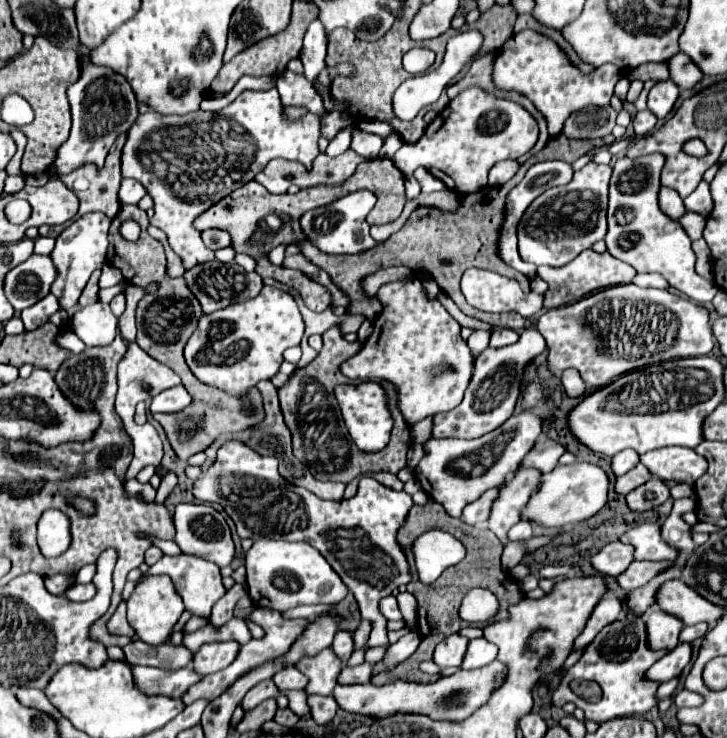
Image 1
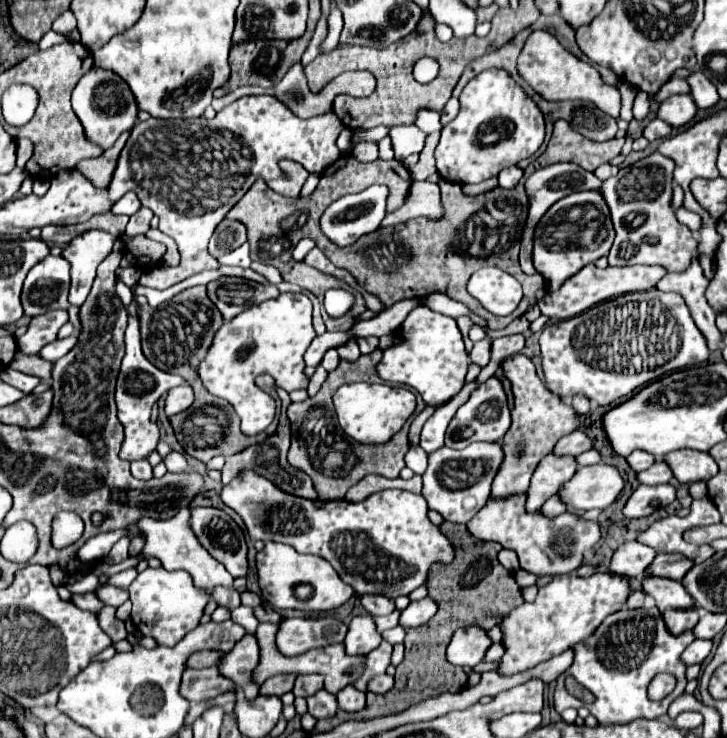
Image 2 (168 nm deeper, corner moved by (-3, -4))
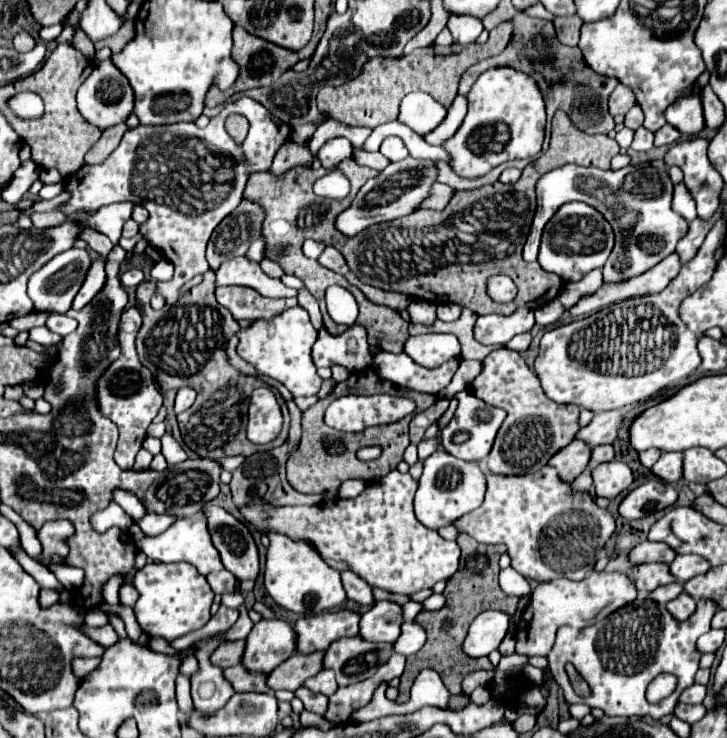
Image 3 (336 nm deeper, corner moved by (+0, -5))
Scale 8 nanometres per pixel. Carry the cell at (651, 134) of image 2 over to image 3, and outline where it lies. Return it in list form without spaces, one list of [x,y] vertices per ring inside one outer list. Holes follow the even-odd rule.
[[[666,124],[664,128],[660,128],[658,132],[656,132],[656,140],[654,140],[654,146],[670,146],[670,144],[674,144],[674,142],[678,142],[680,140],[680,132],[674,128],[674,126],[670,126],[670,124]]]

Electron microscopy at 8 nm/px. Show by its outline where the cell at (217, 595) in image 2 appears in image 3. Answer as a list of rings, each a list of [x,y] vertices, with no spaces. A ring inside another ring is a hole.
[[[222,568],[220,572],[210,572],[206,576],[210,588],[216,592],[216,594],[224,594],[224,592],[232,592],[234,590],[234,584],[236,584],[236,578],[232,576],[232,572],[228,572],[226,568]]]

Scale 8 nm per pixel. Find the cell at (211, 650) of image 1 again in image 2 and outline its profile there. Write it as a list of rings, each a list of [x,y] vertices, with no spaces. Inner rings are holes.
[[[245,635],[229,653],[223,655],[219,661],[219,673],[227,675],[233,683],[246,693],[247,699],[255,699],[259,695],[259,687],[255,687],[249,677],[255,665],[259,663],[259,645],[253,635]]]

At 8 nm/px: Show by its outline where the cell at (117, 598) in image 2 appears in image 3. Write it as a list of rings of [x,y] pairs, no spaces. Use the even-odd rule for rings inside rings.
[[[126,584],[126,586],[120,588],[120,604],[124,604],[124,606],[136,604],[138,596],[140,596],[140,594],[136,592],[136,588],[132,588],[132,584]]]

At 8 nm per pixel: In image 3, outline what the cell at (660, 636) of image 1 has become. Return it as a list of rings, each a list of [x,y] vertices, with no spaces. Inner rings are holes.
[[[682,592],[678,598],[670,600],[670,602],[666,604],[666,608],[668,608],[668,612],[670,612],[676,620],[686,620],[686,618],[694,612],[696,602],[692,600],[692,596],[688,596],[686,592]]]

